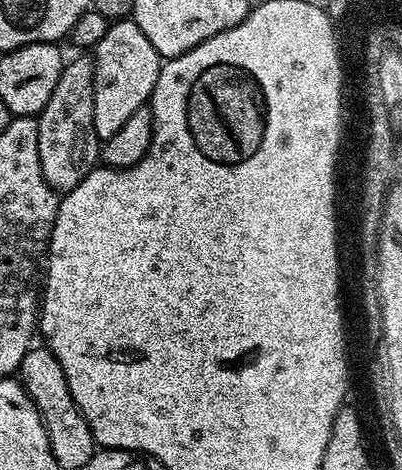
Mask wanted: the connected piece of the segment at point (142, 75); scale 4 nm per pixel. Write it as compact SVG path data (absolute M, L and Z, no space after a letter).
M116 20L109 25L106 36L102 36L102 40L94 47L94 61L96 64L94 128L96 137L103 140L114 136L114 132L118 132L118 128L122 128L122 124L126 124L126 120L130 120L130 116L134 116L134 112L138 112L138 108L149 105L154 92L154 84L160 75L162 59L154 48L154 44L150 44L150 40L146 40L142 28L138 28L136 22Z

